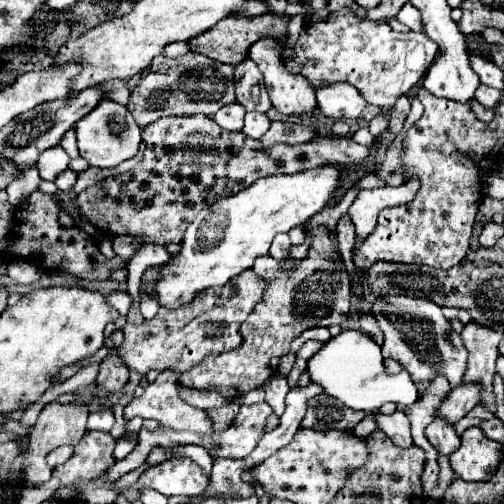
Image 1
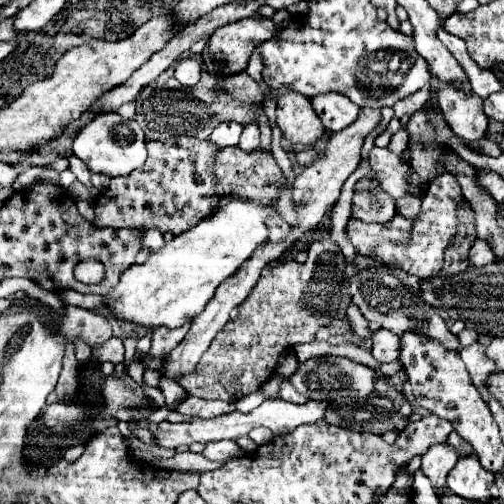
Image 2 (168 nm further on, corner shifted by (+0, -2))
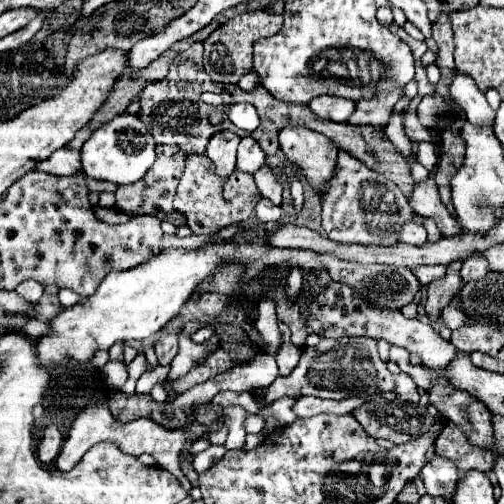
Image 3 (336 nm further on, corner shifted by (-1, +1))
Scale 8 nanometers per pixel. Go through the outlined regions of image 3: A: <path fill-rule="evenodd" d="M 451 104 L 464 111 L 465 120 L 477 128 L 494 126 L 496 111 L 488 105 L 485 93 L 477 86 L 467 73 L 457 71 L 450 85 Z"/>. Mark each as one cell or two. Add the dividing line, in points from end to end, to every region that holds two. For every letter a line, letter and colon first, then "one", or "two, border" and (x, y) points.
A: one

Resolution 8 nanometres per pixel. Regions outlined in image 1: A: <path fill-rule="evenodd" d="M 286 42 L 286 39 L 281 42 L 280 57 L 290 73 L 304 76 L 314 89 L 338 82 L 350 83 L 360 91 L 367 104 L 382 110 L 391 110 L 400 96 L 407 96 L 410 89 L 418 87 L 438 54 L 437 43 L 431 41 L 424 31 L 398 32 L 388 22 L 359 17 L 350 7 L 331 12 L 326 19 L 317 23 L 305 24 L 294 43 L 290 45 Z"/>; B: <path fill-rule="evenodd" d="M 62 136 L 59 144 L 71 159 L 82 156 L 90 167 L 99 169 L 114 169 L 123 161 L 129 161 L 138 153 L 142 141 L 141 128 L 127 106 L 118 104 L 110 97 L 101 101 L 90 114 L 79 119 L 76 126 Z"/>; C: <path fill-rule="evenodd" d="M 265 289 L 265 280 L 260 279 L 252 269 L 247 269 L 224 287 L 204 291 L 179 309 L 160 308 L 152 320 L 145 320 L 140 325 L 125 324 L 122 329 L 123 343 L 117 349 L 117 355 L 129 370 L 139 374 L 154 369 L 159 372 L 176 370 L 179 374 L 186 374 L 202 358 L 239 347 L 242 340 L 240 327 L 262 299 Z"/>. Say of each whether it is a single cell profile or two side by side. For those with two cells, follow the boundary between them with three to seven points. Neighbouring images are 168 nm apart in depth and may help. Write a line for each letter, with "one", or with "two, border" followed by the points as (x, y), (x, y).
A: one
B: two, border (75, 127), (76, 146), (80, 155)
C: one

